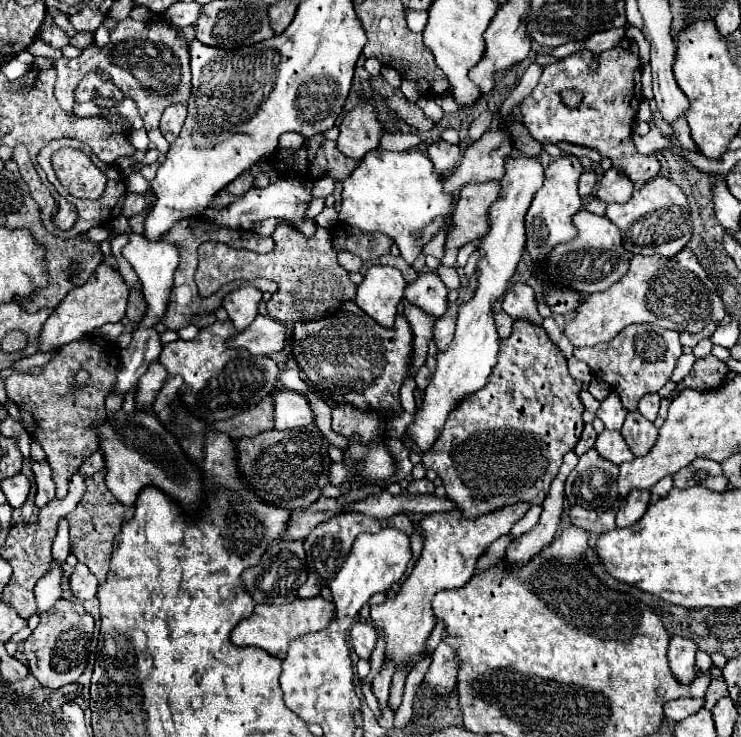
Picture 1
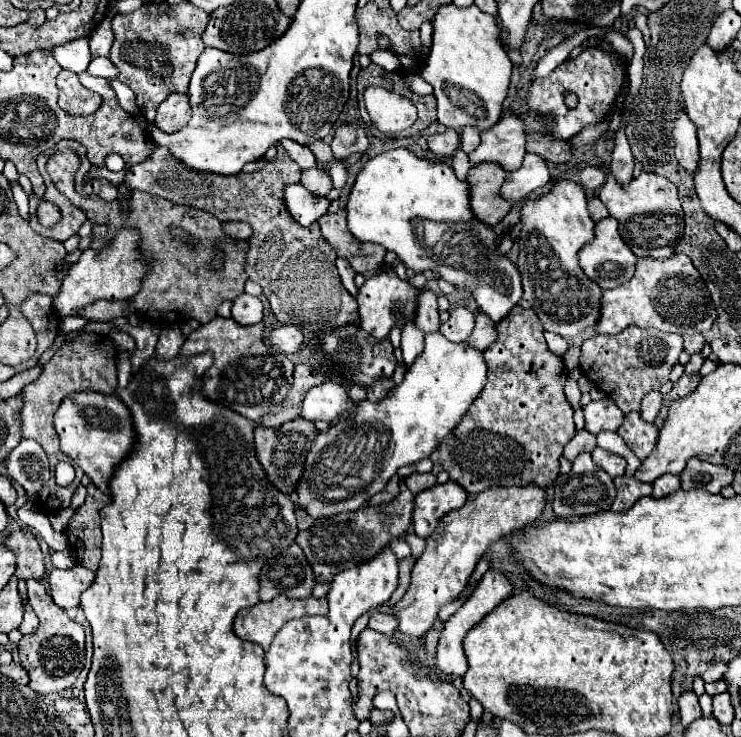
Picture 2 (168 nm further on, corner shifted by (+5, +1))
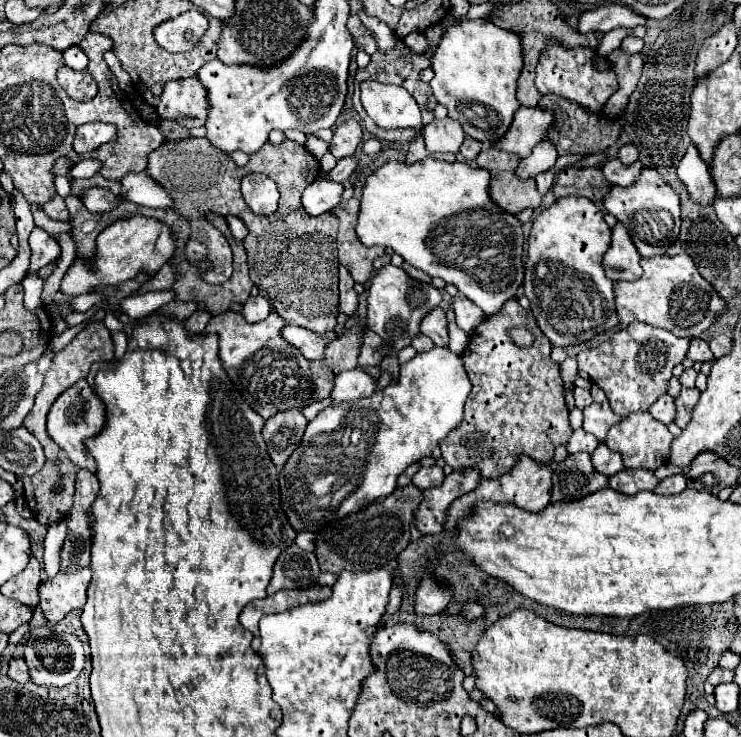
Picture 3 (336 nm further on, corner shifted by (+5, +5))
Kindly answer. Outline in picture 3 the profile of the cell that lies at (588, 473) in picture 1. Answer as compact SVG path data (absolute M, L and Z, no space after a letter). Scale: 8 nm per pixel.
M588 452L570 454L562 460L552 474L552 482L552 502L578 500L608 486L608 478L594 470Z

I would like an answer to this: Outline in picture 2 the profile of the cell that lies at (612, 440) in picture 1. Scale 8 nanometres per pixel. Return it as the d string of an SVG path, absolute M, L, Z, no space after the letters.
M594 448L592 460L596 462L596 466L604 468L612 478L622 476L624 470L626 470L626 460L624 460L622 456L612 454L612 452L608 452L608 450L602 450L602 448Z

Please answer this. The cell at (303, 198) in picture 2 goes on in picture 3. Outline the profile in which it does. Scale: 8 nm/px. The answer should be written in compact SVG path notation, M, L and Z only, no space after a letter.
M318 178L310 184L302 194L302 204L310 216L320 216L324 212L334 210L342 200L344 186L338 182L330 182L328 178Z

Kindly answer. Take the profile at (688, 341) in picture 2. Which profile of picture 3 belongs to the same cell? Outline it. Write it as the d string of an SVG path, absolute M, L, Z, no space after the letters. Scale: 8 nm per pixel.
M692 338L690 340L690 350L688 350L688 358L692 362L708 362L708 360L714 360L706 340L700 340L700 338Z

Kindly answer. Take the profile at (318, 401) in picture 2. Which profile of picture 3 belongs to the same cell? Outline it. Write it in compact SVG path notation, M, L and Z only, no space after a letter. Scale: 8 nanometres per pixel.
M348 370L336 376L332 400L334 402L358 400L358 398L372 396L374 392L376 392L376 378L372 378L364 370Z

